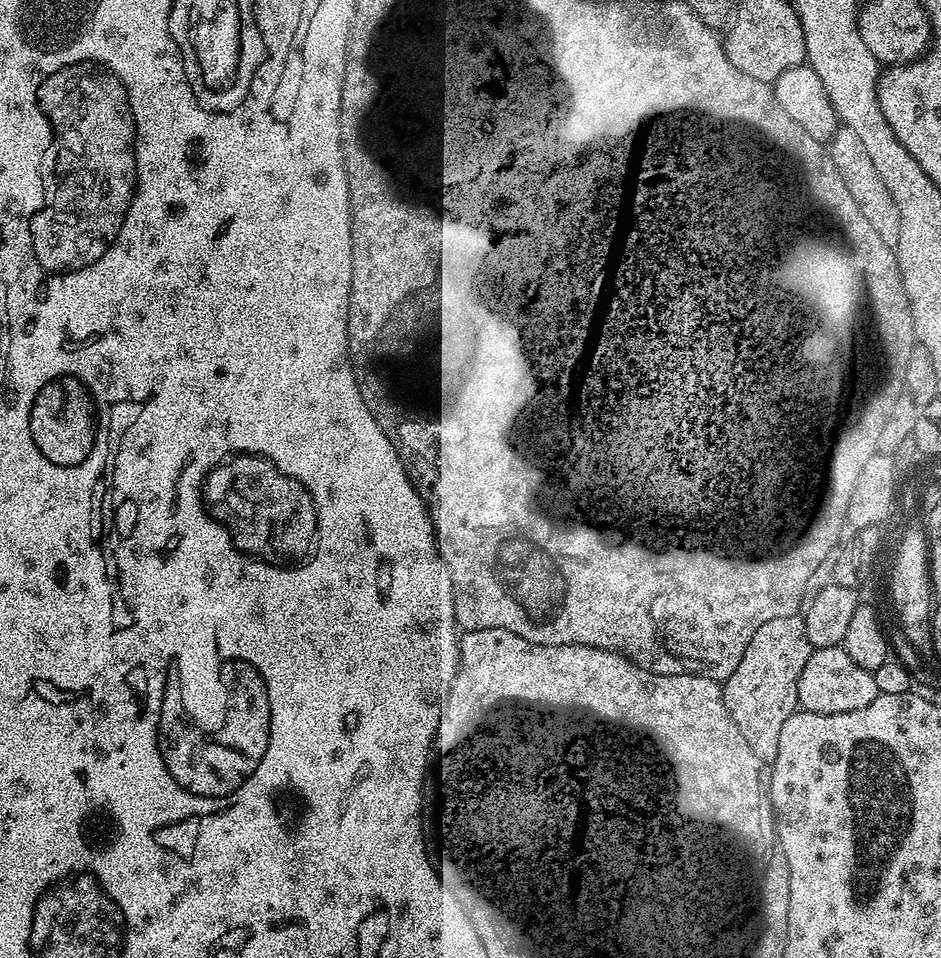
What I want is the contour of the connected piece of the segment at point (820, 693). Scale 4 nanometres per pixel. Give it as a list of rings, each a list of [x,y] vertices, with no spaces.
[[[844,647],[818,648],[806,662],[805,669],[798,678],[797,705],[805,712],[814,714],[846,714],[850,710],[862,710],[862,706],[870,706],[874,698],[880,695],[878,682],[874,682],[870,670],[862,670]]]

